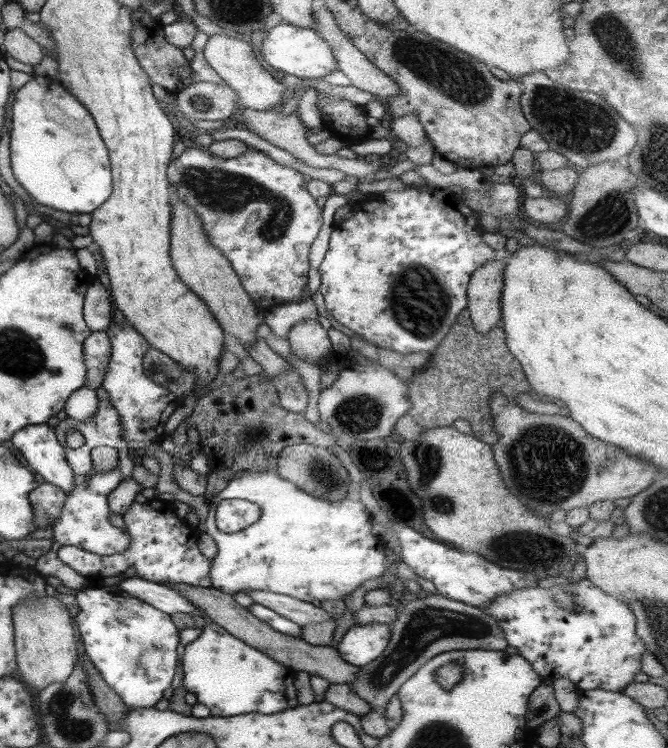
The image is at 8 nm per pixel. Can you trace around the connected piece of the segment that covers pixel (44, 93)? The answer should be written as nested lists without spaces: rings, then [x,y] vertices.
[[[34,75],[15,93],[11,106],[10,168],[15,180],[39,205],[87,214],[112,191],[108,152],[87,109],[56,80]]]

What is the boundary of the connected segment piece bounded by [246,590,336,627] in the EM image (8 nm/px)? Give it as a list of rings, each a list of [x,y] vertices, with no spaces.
[[[246,590],[246,594],[255,604],[261,604],[265,608],[271,609],[275,614],[299,627],[305,626],[305,624],[319,624],[319,622],[335,624],[335,618],[332,618],[325,609],[315,607],[312,603],[269,591]]]

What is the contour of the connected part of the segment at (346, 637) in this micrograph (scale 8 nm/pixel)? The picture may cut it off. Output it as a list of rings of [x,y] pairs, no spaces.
[[[381,624],[353,625],[334,644],[337,654],[351,666],[363,666],[379,656],[390,639],[390,628]]]

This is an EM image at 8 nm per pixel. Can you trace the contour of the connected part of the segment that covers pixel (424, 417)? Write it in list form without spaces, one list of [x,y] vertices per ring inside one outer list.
[[[464,309],[459,311],[454,323],[449,327],[449,333],[437,344],[430,358],[418,370],[412,370],[413,374],[406,380],[407,397],[411,401],[411,409],[408,414],[423,429],[450,426],[457,418],[463,418],[470,424],[471,435],[485,444],[492,445],[498,437],[494,431],[491,409],[488,402],[491,393],[497,391],[505,396],[509,402],[517,403],[513,398],[517,392],[529,394],[531,387],[524,377],[519,362],[515,360],[504,342],[504,331],[500,324],[489,329],[489,332],[479,334],[475,332],[470,322],[470,313]]]

